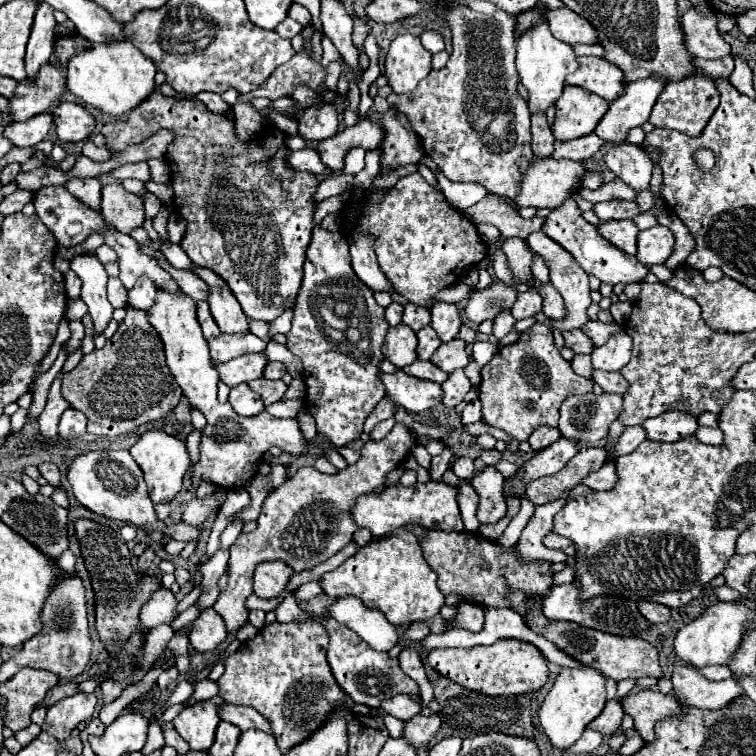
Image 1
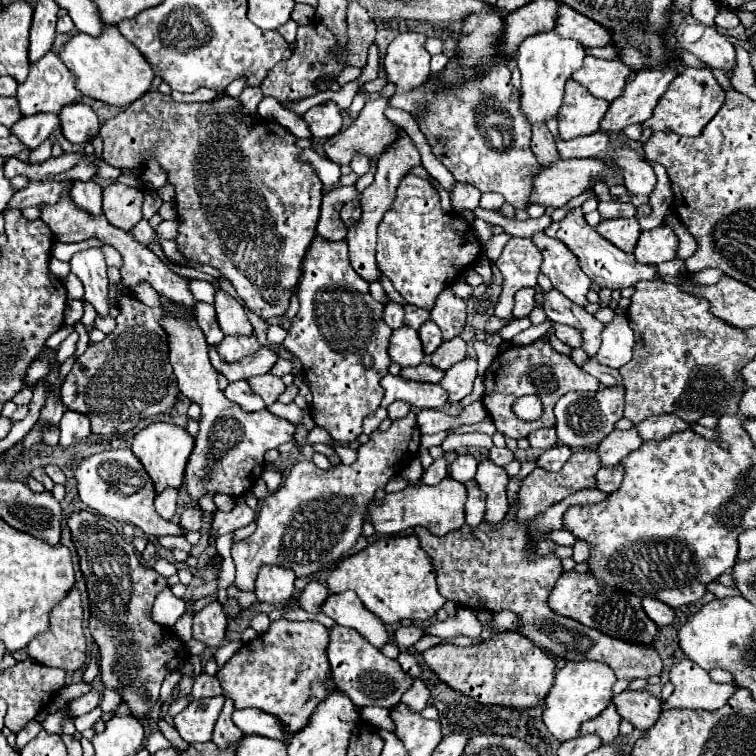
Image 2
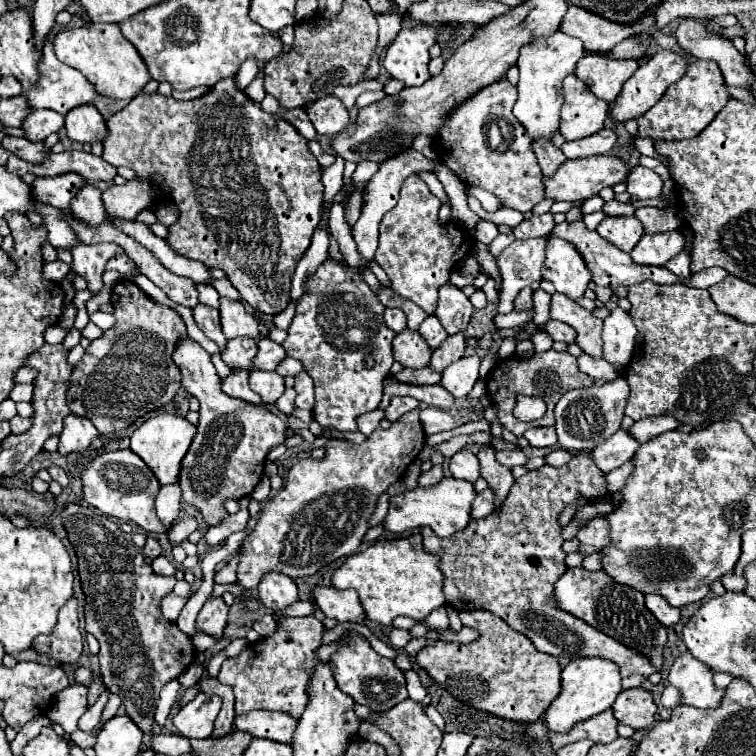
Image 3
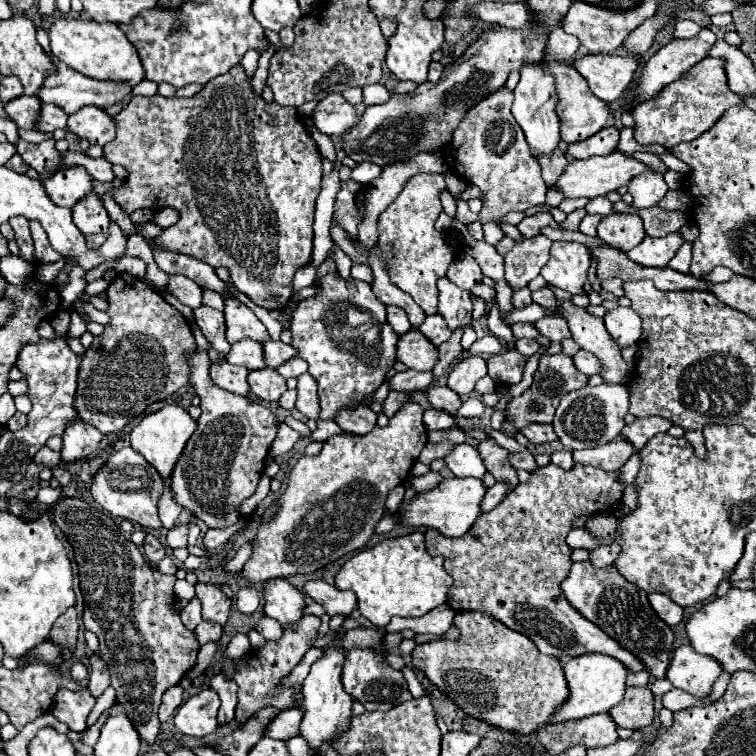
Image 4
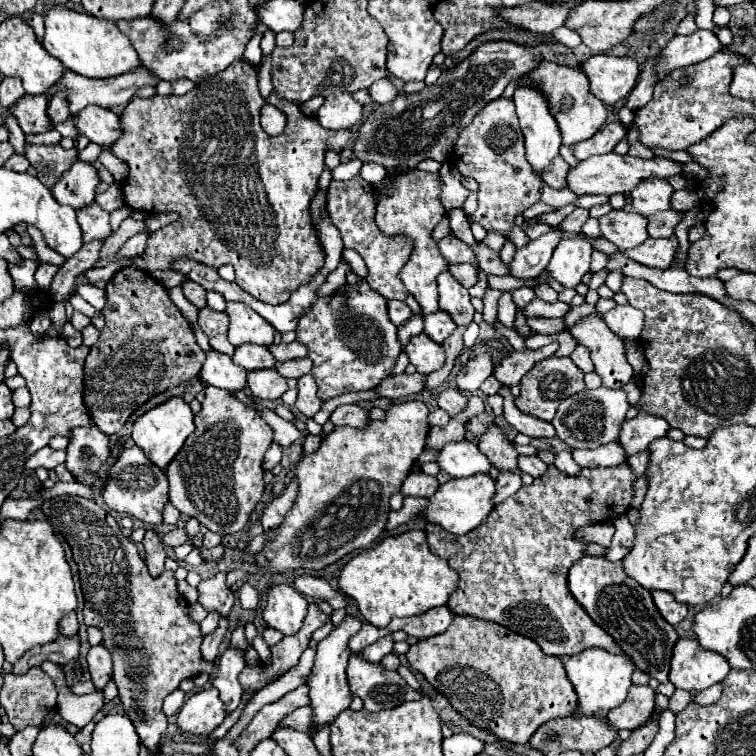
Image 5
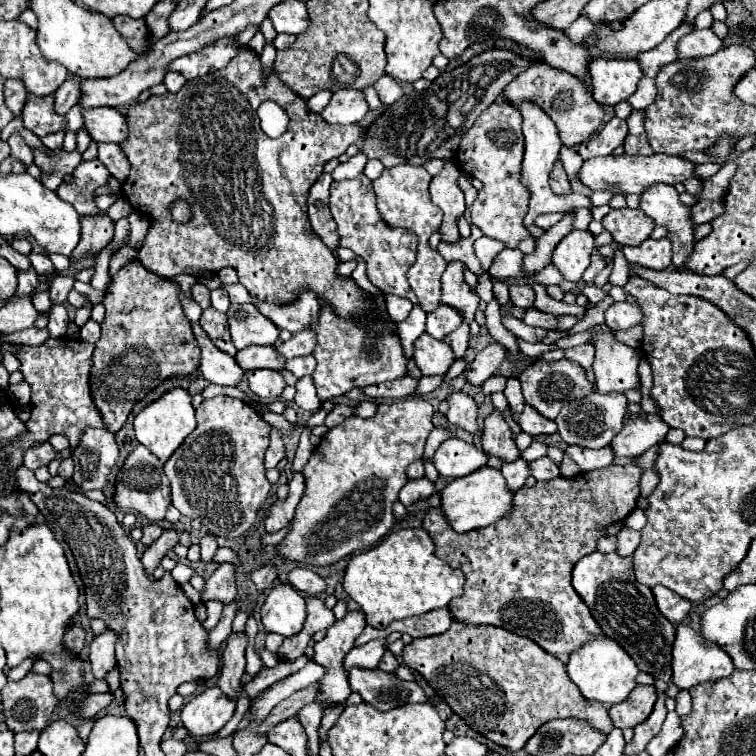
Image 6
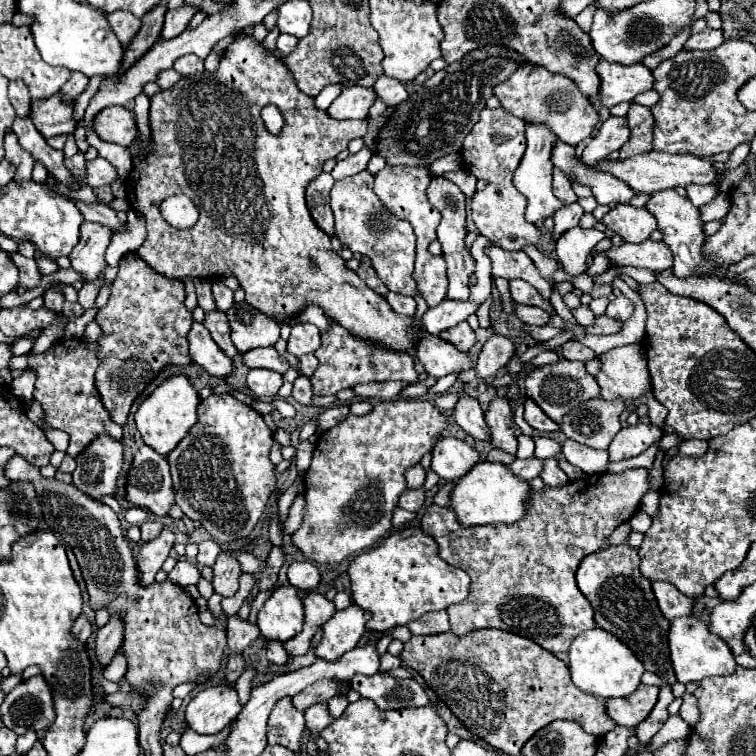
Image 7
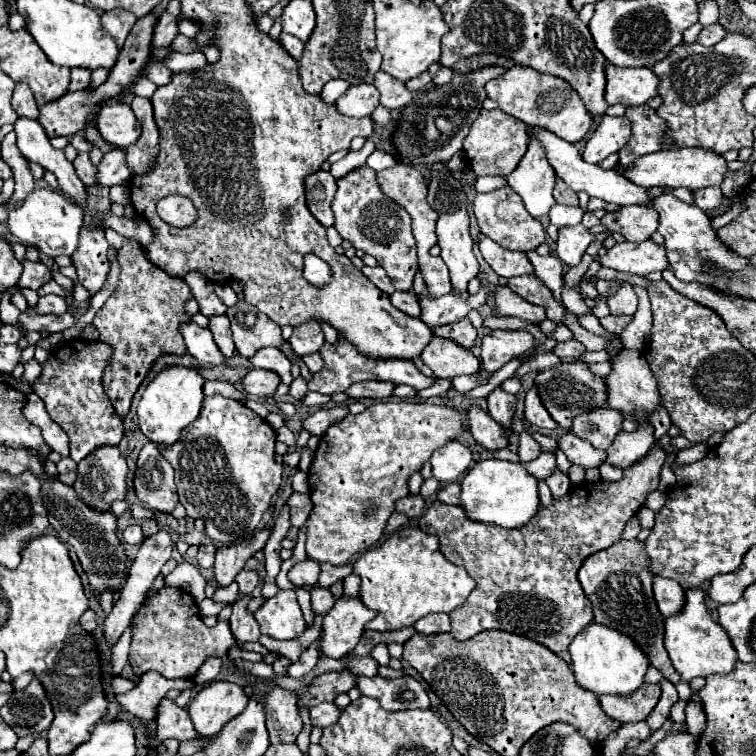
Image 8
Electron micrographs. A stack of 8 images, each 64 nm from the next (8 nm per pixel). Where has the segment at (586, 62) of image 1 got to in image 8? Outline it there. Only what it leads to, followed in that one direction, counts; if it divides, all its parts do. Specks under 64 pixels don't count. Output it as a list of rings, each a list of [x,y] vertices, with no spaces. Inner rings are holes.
[[[606,66],[606,102],[624,106],[642,106],[658,96],[660,78],[650,68]]]

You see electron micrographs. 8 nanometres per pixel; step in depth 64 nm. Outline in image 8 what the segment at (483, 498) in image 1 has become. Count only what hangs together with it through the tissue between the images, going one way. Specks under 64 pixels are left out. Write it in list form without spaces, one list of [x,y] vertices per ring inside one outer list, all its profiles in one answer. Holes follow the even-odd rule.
[[[502,386],[494,388],[488,396],[488,412],[492,418],[496,418],[496,422],[500,422],[502,426],[512,426],[512,414],[514,414],[514,406],[516,406],[516,394],[506,392]]]

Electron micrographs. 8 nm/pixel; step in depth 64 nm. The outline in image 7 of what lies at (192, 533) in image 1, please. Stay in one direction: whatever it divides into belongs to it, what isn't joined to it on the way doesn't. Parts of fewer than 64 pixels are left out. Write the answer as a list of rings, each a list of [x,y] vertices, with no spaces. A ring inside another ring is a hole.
[[[146,444],[134,454],[128,472],[126,500],[160,516],[166,516],[174,506],[174,486],[168,460]]]

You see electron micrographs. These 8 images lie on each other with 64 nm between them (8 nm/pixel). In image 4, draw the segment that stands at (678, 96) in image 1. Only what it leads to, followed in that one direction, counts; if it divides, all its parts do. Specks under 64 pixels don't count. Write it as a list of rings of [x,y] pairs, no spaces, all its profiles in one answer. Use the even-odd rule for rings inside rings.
[[[704,58],[688,72],[684,72],[684,76],[680,76],[676,82],[664,86],[656,94],[656,98],[636,106],[636,110],[632,110],[632,118],[636,122],[636,142],[642,146],[662,144],[666,148],[672,148],[680,142],[694,140],[708,132],[724,116],[728,108],[738,104],[744,106],[744,100],[740,96],[730,96],[724,64],[724,58]]]

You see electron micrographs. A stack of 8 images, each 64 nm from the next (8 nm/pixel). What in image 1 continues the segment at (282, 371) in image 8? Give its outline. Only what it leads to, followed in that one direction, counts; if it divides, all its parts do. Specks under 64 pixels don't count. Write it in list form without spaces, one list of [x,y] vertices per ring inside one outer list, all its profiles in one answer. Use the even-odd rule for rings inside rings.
[[[252,332],[232,336],[220,334],[220,338],[212,338],[208,344],[210,344],[210,358],[214,362],[228,362],[250,352],[264,352],[266,348],[266,342],[254,336]]]

